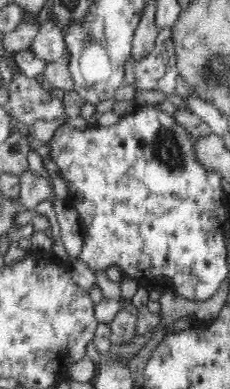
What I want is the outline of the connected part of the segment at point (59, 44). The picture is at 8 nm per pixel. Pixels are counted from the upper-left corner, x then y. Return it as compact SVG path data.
M41 19L40 32L36 34L31 49L36 57L47 63L62 59L66 54L66 43L61 24Z

